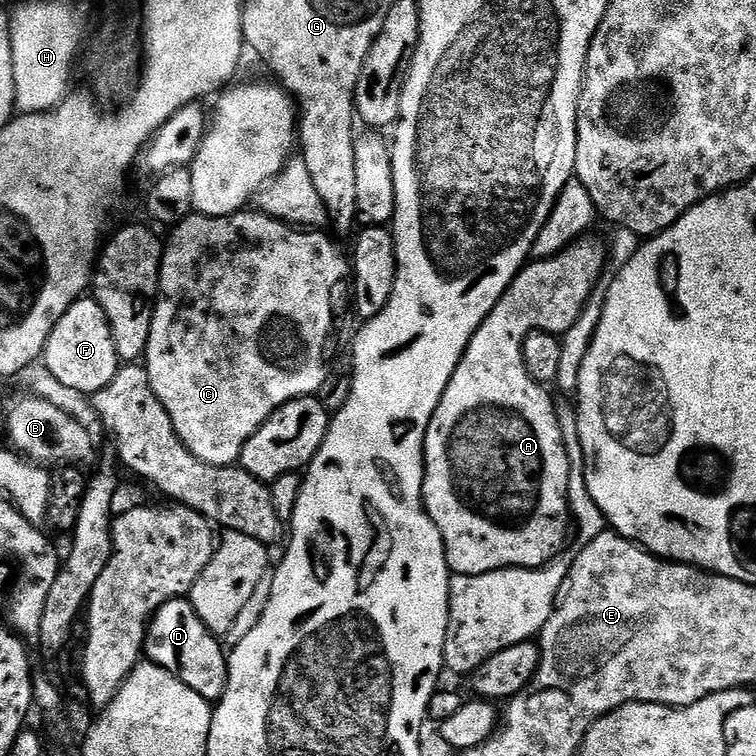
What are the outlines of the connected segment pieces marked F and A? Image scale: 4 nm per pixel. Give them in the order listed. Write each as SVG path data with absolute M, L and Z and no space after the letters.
M95 298L75 300L70 310L58 318L58 326L54 326L54 330L50 330L50 338L46 338L42 361L56 379L56 384L72 392L95 394L110 386L122 361L118 350L114 350L106 310L102 310Z
M581 238L575 244L571 244L569 248L558 253L556 256L549 256L546 260L533 259L531 262L521 268L520 273L512 279L512 285L506 290L506 294L502 294L502 298L494 306L494 310L486 318L486 322L482 322L482 326L472 335L472 341L468 344L468 348L464 352L464 357L458 362L458 366L454 370L454 374L450 378L450 382L446 386L446 390L442 394L442 398L438 402L438 410L434 410L434 418L430 418L430 426L426 430L426 438L424 439L424 509L430 514L430 518L434 522L434 526L438 526L438 530L442 534L442 542L446 550L446 558L448 559L449 569L457 576L477 576L478 574L486 574L494 570L502 570L503 568L540 568L543 564L557 559L561 555L560 552L564 548L564 543L570 540L570 513L568 511L568 483L570 482L570 466L566 458L566 446L562 446L562 430L558 430L558 418L556 411L552 405L553 397L548 396L549 389L543 384L534 382L534 378L530 378L526 374L526 366L522 362L522 342L526 338L526 334L530 334L533 328L547 328L549 330L563 330L574 326L574 322L578 322L578 318L593 292L597 291L600 275L604 272L604 264L606 268L606 248L599 244L596 240L588 240L589 238Z

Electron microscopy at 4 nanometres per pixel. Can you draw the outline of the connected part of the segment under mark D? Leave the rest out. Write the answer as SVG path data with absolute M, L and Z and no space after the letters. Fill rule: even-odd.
M177 598L166 602L152 615L144 639L147 663L164 668L190 690L209 702L219 701L228 685L228 658L220 649L217 633L211 632L198 618L191 599Z

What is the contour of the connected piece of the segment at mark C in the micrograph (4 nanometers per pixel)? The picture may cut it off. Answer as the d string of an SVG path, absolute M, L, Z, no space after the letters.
M259 210L235 212L232 216L193 214L167 233L168 240L166 236L164 257L160 263L160 292L156 296L154 318L150 322L150 342L142 360L148 369L150 386L158 394L162 406L166 406L166 414L170 414L170 422L174 422L174 430L194 458L215 468L233 467L240 459L242 446L250 442L252 435L266 422L266 418L270 418L270 414L274 414L274 410L291 400L316 396L322 382L326 382L330 367L328 351L340 332L344 315L350 312L350 260L326 233L324 230L305 230L284 224Z

